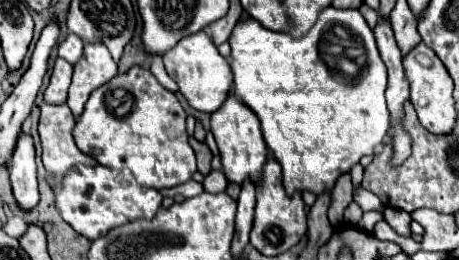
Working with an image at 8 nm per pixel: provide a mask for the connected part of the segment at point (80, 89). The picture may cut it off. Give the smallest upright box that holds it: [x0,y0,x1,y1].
[68,44,116,118]

